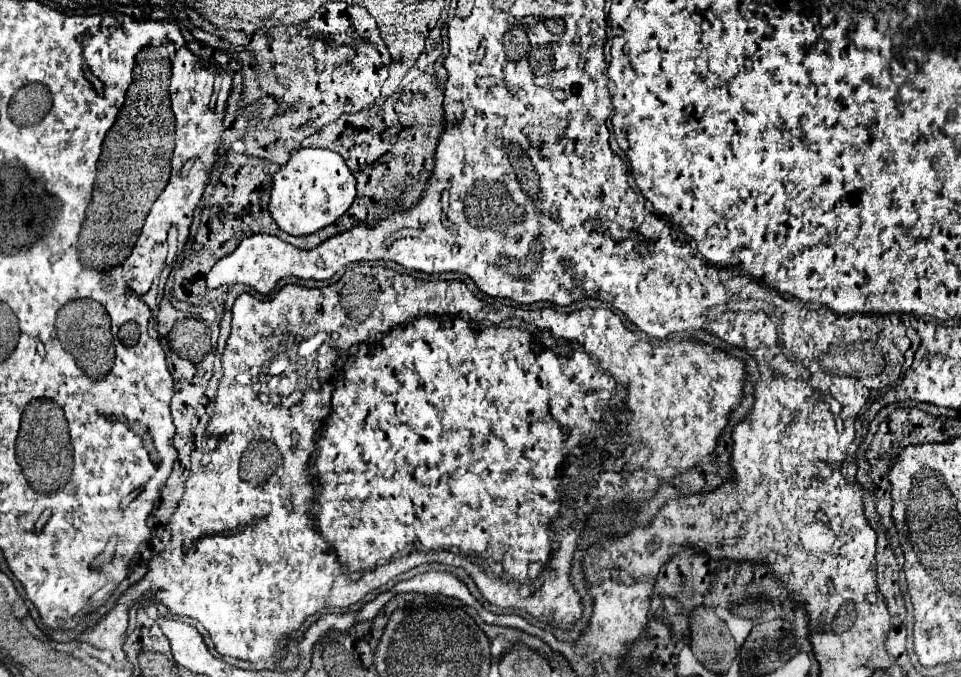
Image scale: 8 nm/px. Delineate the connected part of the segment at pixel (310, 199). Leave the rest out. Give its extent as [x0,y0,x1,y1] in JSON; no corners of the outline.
[269,148,355,236]

